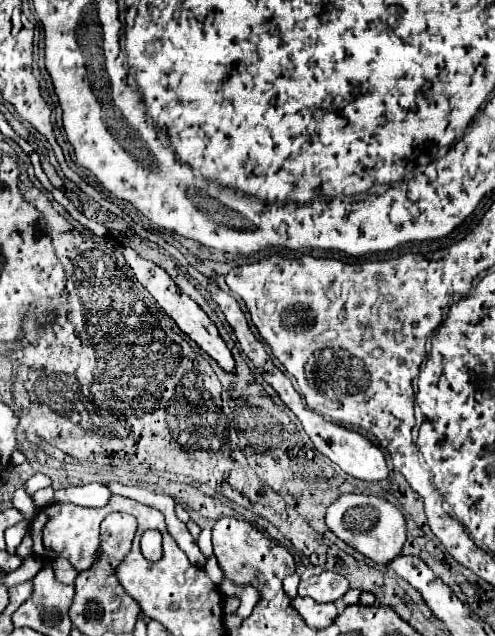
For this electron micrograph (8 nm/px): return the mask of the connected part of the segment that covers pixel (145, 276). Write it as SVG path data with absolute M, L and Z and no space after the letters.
M129 246L123 248L123 256L125 256L127 264L133 268L135 278L149 290L149 294L157 300L157 304L175 320L175 324L181 328L181 332L185 332L193 342L197 342L197 346L199 346L201 350L205 350L225 372L231 372L231 374L233 374L233 372L235 372L235 360L233 360L233 356L231 356L227 344L221 340L221 336L219 336L219 332L217 332L217 326L209 320L209 316L207 316L187 294L183 294L183 292L179 290L179 286L171 280L171 276L169 276L163 268L159 268L157 264L149 262L149 260L143 260L143 258L141 258L133 248L129 248Z

